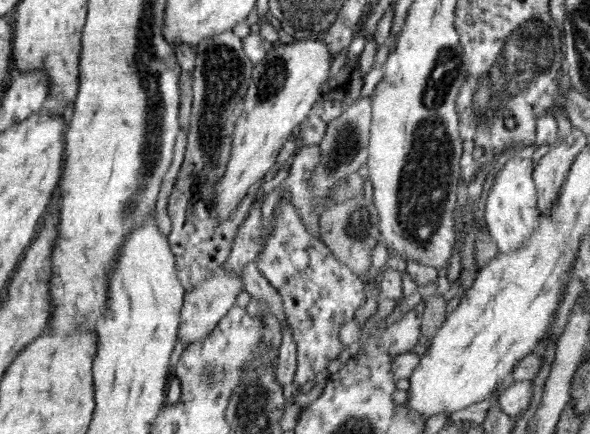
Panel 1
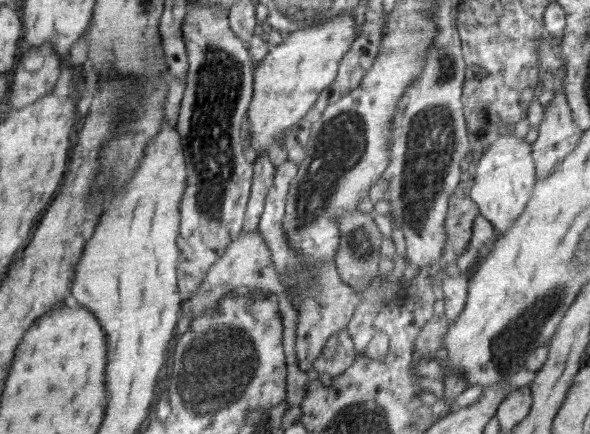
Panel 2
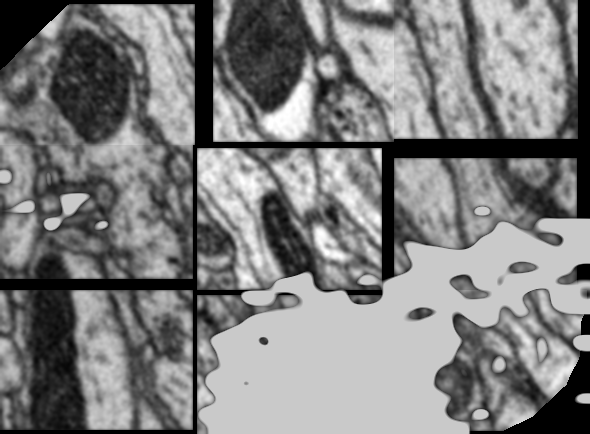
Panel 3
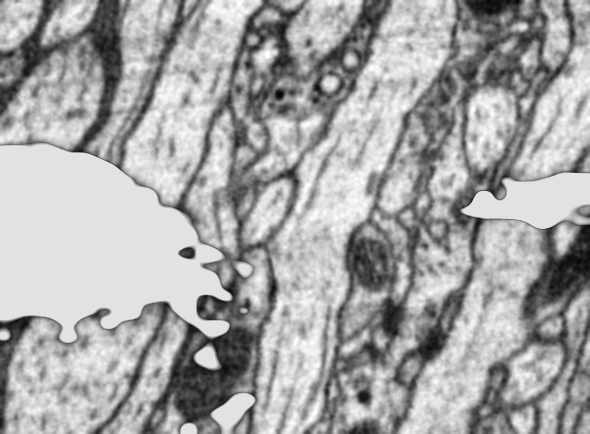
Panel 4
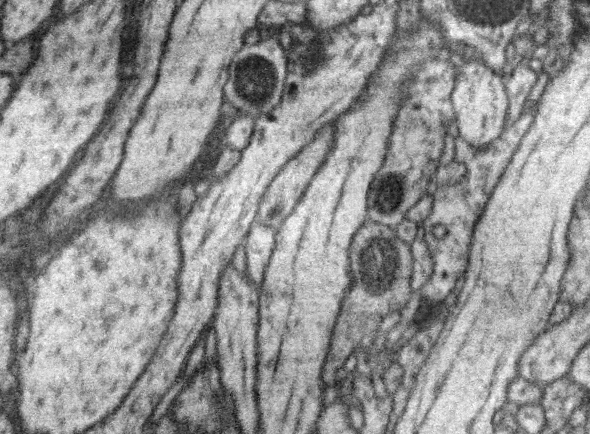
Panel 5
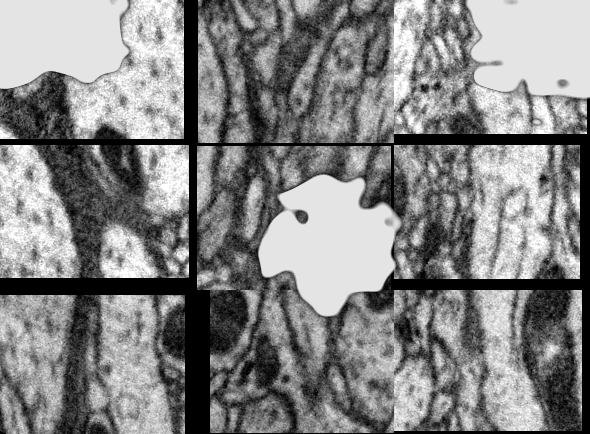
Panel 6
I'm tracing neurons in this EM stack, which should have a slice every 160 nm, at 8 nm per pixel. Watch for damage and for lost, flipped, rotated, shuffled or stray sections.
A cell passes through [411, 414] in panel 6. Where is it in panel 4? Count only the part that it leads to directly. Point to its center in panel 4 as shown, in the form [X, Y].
[491, 115]

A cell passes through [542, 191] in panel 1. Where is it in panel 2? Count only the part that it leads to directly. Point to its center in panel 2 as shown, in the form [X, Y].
[557, 134]

